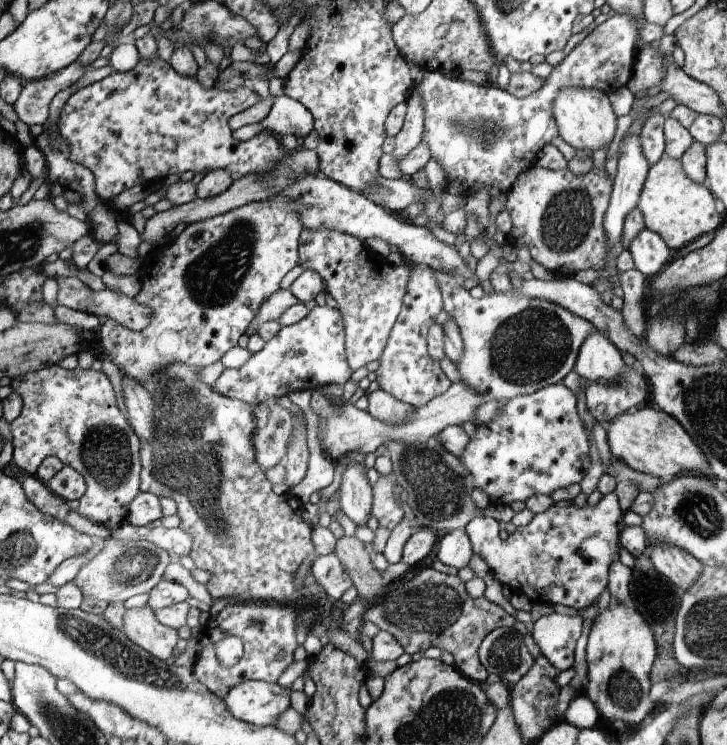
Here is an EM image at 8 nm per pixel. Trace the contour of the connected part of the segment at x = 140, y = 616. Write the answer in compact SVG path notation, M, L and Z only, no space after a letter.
M148 605L130 608L123 616L123 632L128 636L128 640L164 661L173 659L172 654L176 654L176 631L177 629L162 624Z

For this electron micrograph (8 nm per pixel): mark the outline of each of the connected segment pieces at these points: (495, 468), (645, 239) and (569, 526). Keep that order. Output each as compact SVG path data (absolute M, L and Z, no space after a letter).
M560 382L510 399L490 422L476 426L476 436L470 439L459 460L474 476L475 488L484 490L494 506L510 505L516 500L525 502L530 496L550 495L558 488L580 484L590 468L590 440L576 410L576 396Z
M648 228L638 230L628 249L632 254L635 269L640 270L647 280L662 272L674 255L666 241Z
M614 491L603 495L595 506L588 503L583 507L573 503L571 506L552 504L546 512L534 515L526 526L518 526L506 540L501 540L498 536L498 523L492 517L477 516L465 526L465 530L473 552L488 563L491 573L502 585L510 586L512 592L526 594L533 603L562 604L581 611L594 608L594 604L598 604L598 600L606 596L610 565L619 560L623 515L620 499Z

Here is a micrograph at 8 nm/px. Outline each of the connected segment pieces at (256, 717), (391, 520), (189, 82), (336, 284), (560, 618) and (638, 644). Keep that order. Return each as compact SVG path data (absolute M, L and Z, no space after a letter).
M242 682L229 690L224 704L240 720L258 726L275 726L290 708L290 692L278 682Z
M394 473L387 477L380 476L372 486L373 501L371 514L378 520L379 526L394 530L403 517L402 505L393 499L394 487L397 485Z
M160 57L156 60L140 59L140 62L138 62L132 70L122 72L113 71L105 78L70 95L59 115L60 134L62 134L62 138L66 138L66 144L70 146L70 160L72 160L72 162L78 162L80 166L86 166L86 168L92 172L94 175L94 190L96 190L96 194L100 194L100 198L109 205L118 194L124 192L124 190L128 190L128 188L132 188L132 186L140 186L140 184L151 182L157 183L157 181L160 183L167 176L170 176L170 174L184 174L187 170L192 170L195 174L206 174L206 172L208 173L210 170L222 168L222 170L230 172L233 182L236 182L236 180L242 178L242 176L249 174L268 174L270 170L274 170L276 164L280 164L280 162L284 162L284 160L288 158L288 150L284 150L284 148L280 146L278 138L274 138L272 131L264 129L258 132L253 138L247 141L240 141L232 136L234 132L232 128L230 128L230 124L228 124L228 120L230 120L234 114L238 114L238 112L242 112L250 108L250 106L260 103L260 101L260 95L246 86L240 86L240 88L236 88L236 90L226 92L224 92L224 90L214 90L214 88L204 88L196 78L192 78L192 76L182 76L177 69L172 68L170 63L168 64L168 62L160 59Z
M304 227L298 240L300 259L297 264L304 271L320 274L325 282L325 296L342 313L345 351L352 373L372 360L379 360L400 318L410 276L414 272L412 266L405 260L398 266L392 265L387 258L365 247L356 236L330 228L306 230Z
M553 613L542 616L529 627L541 654L559 671L568 670L573 666L576 642L582 636L581 615Z
M611 603L596 616L587 640L588 684L582 690L595 705L601 718L612 724L637 728L651 712L650 673L657 657L653 632L631 603Z

